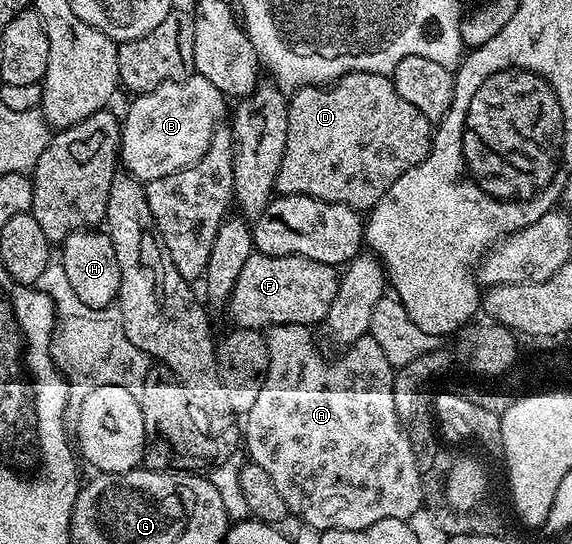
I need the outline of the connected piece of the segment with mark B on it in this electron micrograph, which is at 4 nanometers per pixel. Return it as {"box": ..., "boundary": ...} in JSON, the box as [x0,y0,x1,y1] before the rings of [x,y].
{"box":[121,74,229,182],"boundary":[[[198,74],[191,75],[187,80],[174,80],[168,84],[162,84],[161,86],[157,86],[151,92],[144,92],[136,95],[132,100],[135,101],[128,106],[127,117],[124,115],[121,120],[121,164],[122,167],[126,169],[128,173],[130,173],[130,175],[134,176],[135,179],[140,182],[156,180],[157,178],[165,178],[165,174],[173,174],[177,170],[181,170],[182,168],[190,168],[191,165],[196,164],[201,158],[201,154],[205,154],[205,150],[213,138],[213,134],[215,133],[217,127],[217,122],[219,122],[215,120],[221,119],[223,115],[224,119],[229,112],[229,104],[225,99],[223,92],[221,90],[217,90],[217,86],[213,86],[213,82],[209,82],[209,78],[205,78],[204,76],[200,76]]]}

